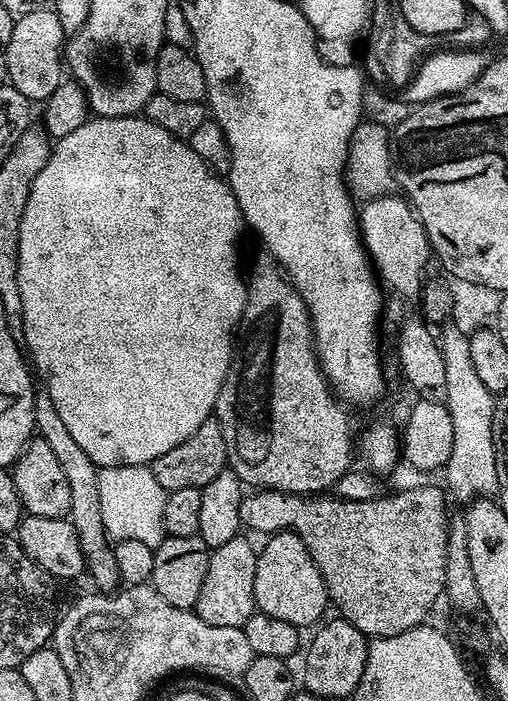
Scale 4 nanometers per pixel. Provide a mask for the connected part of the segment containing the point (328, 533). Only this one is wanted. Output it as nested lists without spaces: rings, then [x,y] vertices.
[[[420,484],[393,496],[381,494],[375,500],[366,502],[342,500],[335,494],[256,490],[245,495],[240,507],[240,523],[245,529],[263,534],[285,530],[297,532],[306,550],[310,550],[310,556],[314,558],[328,587],[328,599],[340,611],[337,613],[342,619],[369,638],[393,636],[425,623],[429,619],[428,611],[442,600],[446,592],[446,542],[450,511],[444,501],[445,489],[440,488]]]

